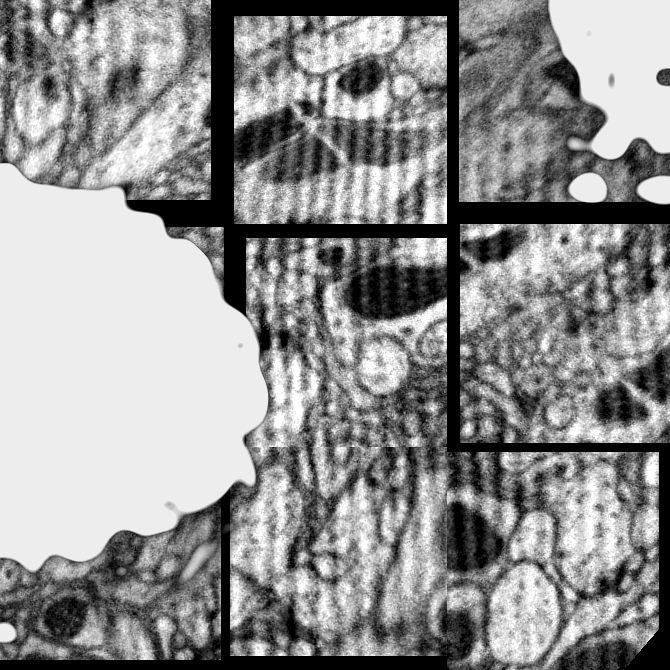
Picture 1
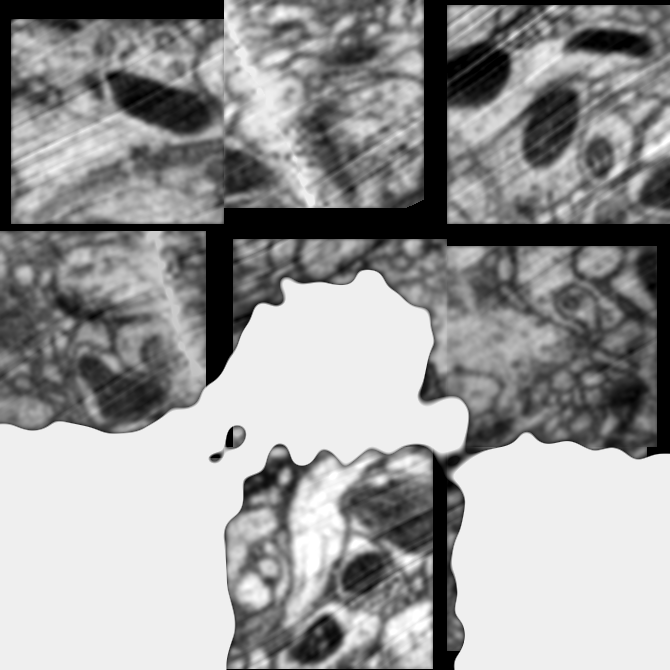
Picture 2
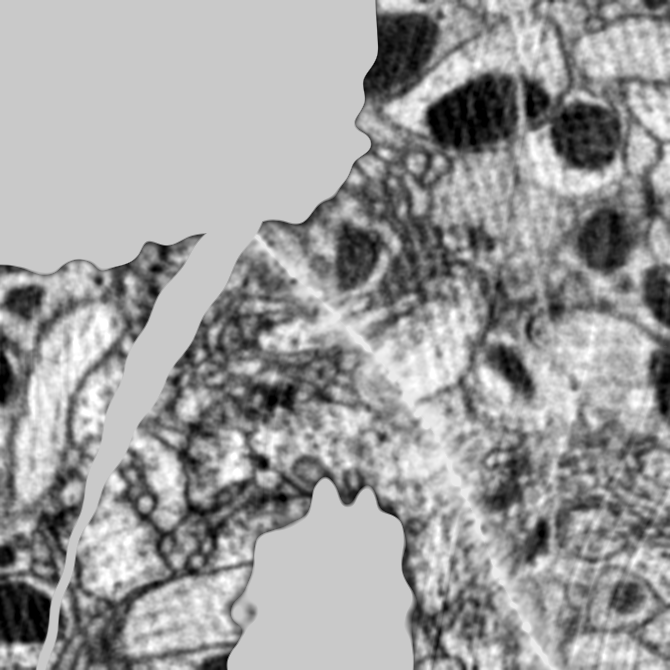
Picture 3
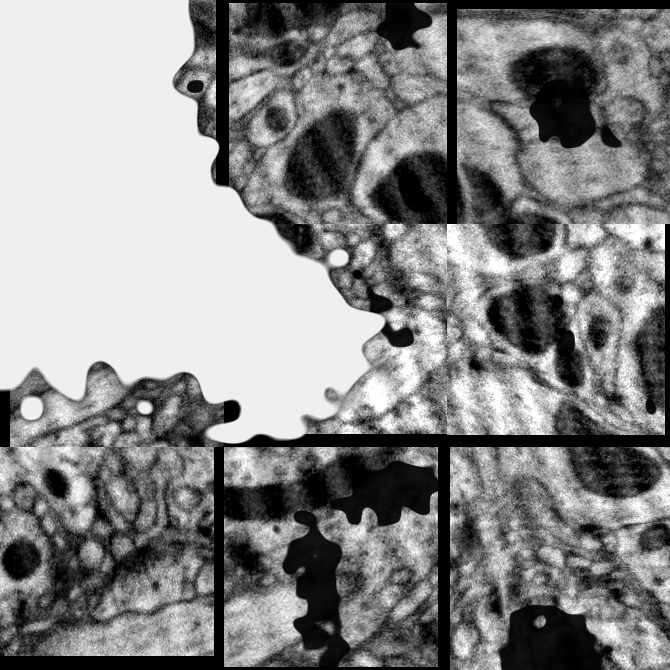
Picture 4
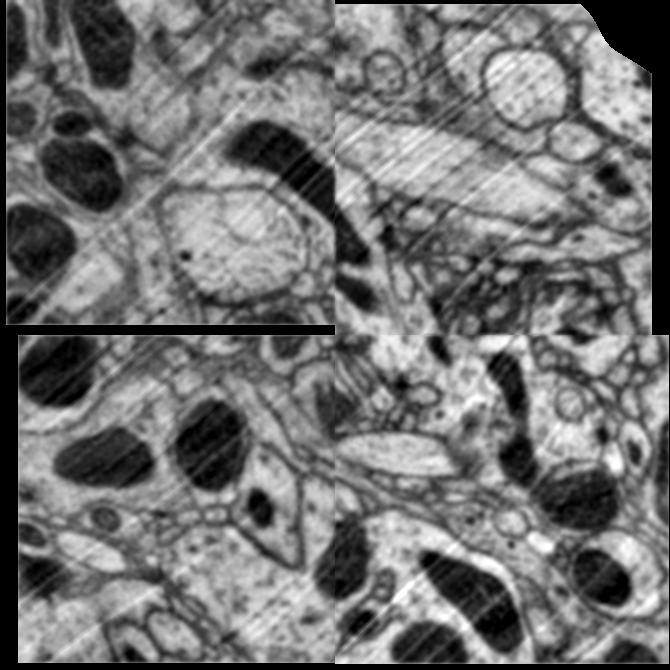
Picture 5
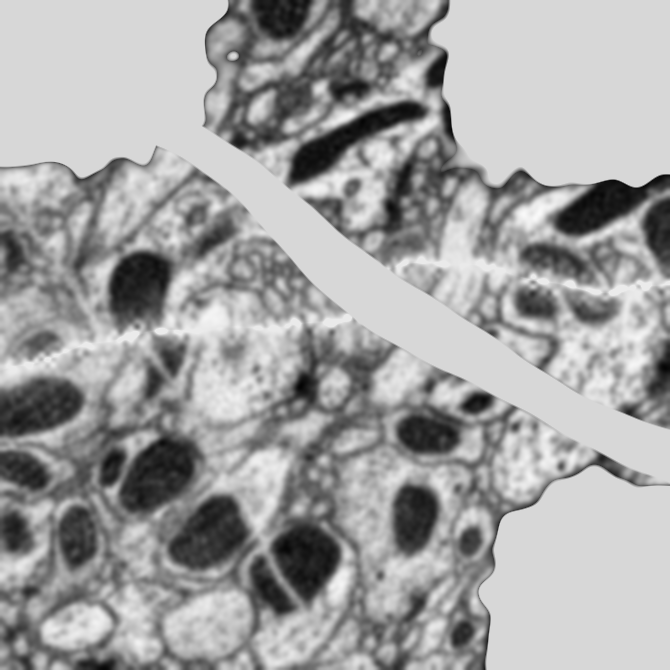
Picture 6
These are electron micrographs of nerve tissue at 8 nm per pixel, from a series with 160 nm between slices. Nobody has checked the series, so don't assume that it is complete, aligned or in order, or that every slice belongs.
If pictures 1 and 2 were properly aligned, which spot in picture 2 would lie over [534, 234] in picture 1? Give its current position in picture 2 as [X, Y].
[40, 76]

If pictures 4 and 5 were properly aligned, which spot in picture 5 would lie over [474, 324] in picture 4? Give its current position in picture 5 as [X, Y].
[134, 198]

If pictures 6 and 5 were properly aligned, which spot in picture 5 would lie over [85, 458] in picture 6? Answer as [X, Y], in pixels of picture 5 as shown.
[76, 107]

